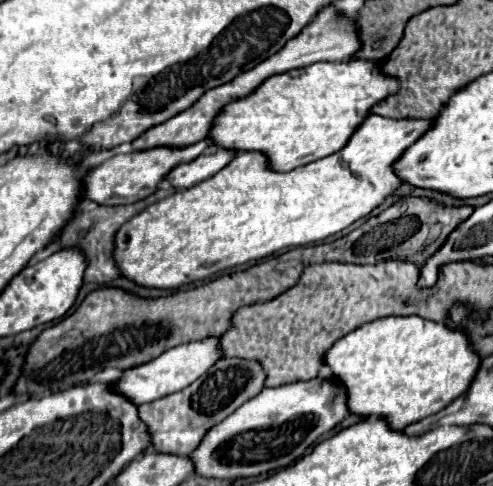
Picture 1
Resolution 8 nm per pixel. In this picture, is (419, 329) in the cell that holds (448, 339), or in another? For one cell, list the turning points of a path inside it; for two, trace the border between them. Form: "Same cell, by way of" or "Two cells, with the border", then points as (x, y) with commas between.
Same cell, by way of (439, 333), (421, 337)

